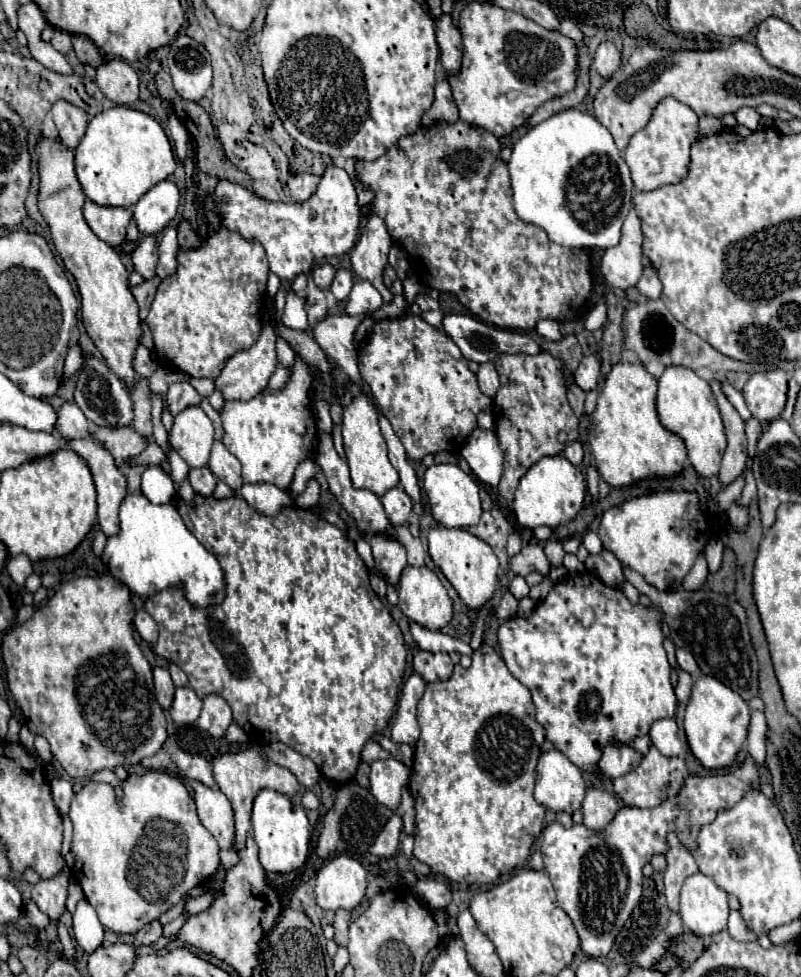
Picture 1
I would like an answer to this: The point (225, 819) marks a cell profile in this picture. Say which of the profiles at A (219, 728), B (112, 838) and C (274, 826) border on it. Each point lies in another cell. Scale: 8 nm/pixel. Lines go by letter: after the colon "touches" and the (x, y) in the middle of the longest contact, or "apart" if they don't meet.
A: apart
B: touches (198, 817)
C: apart

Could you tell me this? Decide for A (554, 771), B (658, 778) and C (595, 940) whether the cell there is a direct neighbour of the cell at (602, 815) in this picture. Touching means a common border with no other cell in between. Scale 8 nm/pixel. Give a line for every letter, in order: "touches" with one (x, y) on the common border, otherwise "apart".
A: touches (584, 795)
B: touches (618, 799)
C: touches (605, 826)

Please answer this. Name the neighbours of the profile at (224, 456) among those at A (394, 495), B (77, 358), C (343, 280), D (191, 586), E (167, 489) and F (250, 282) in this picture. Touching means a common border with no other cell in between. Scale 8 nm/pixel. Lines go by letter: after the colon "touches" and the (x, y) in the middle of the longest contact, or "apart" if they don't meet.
A: apart
B: apart
C: apart
D: apart
E: apart
F: apart

